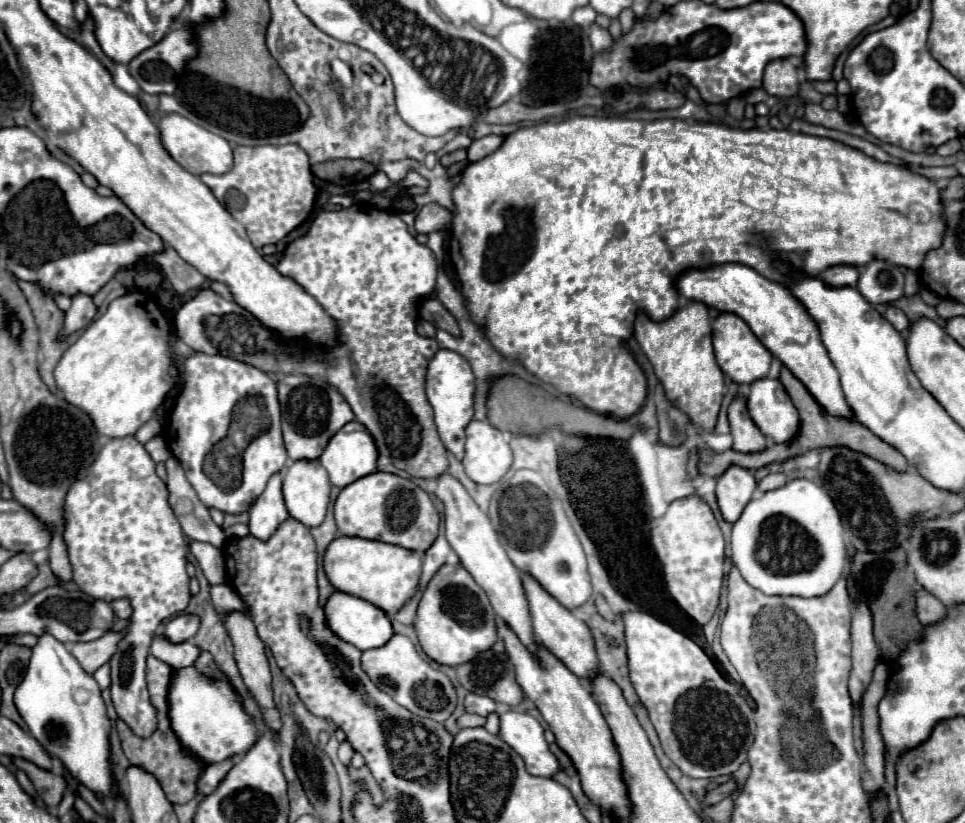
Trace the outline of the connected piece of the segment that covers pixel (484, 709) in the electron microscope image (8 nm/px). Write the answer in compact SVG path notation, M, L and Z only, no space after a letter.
M466 694L466 700L464 700L464 708L466 712L472 712L472 714L480 714L480 716L488 716L496 710L496 704L494 700L490 700L488 696L478 696L478 694Z

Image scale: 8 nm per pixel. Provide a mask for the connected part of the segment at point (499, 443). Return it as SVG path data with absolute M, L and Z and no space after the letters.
M472 420L466 426L466 456L464 456L462 464L464 464L466 474L474 482L478 482L478 484L494 484L494 482L498 482L512 466L512 450L510 450L510 444L508 444L504 432L500 432L498 428L494 428L486 420L484 422Z

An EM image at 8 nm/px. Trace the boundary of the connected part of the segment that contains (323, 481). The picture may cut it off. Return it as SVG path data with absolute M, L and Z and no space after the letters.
M296 460L284 474L284 502L292 518L308 528L320 526L330 502L332 484L318 460Z

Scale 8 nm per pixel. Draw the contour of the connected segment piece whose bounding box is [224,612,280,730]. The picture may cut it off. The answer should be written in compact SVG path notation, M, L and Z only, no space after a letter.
M228 612L228 614L224 614L224 626L226 626L226 632L228 632L232 644L234 644L234 658L236 658L238 670L240 670L240 674L244 678L246 688L250 690L250 694L262 706L266 724L272 730L278 730L280 728L280 714L278 714L278 710L274 706L274 700L272 700L272 676L270 676L266 652L264 652L266 648L264 648L264 642L258 638L258 632L256 632L254 622L246 614L242 614L242 612Z

